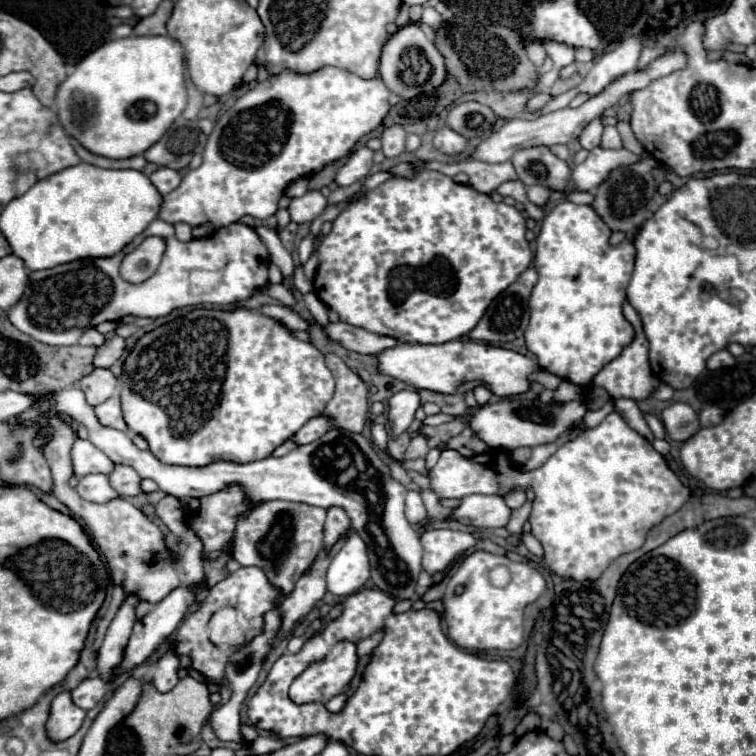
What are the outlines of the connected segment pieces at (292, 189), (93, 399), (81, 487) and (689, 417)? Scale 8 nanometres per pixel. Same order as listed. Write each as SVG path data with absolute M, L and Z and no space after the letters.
M304 177L304 179L294 181L294 183L288 187L286 195L288 195L288 197L302 197L306 191L308 191L308 179Z
M98 369L86 375L86 379L80 379L78 387L86 393L90 405L100 405L118 391L118 379L110 369Z
M86 475L80 479L76 491L82 499L94 501L94 503L106 503L110 499L116 499L118 493L110 485L108 475Z
M672 403L662 411L662 423L666 427L668 439L684 443L700 431L698 413L688 403Z

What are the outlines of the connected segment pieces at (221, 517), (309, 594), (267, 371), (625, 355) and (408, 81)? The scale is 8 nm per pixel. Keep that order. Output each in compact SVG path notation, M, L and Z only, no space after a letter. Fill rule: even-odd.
M218 491L218 495L202 497L202 511L190 515L190 527L204 543L204 557L216 559L234 537L238 515L250 505L242 503L242 491Z
M348 529L348 533L342 539L338 539L332 545L330 551L320 549L318 555L316 555L316 559L312 561L310 569L298 579L294 591L290 593L290 597L282 605L282 617L284 619L282 619L280 635L288 635L290 629L292 629L292 625L300 617L308 615L308 611L324 597L324 593L326 593L326 569L328 569L332 557L340 551L340 547L344 545L344 541L348 539L350 533L354 533L354 529Z
M194 309L150 333L146 333L130 351L124 373L120 377L122 383L122 411L128 427L134 433L140 433L148 439L150 451L162 461L172 465L190 465L190 467L204 467L214 461L232 461L232 463L252 463L260 459L272 457L274 449L280 447L286 439L290 439L302 425L306 425L312 417L322 413L322 407L330 401L330 395L334 395L334 377L330 375L330 369L324 365L324 355L310 343L300 341L288 333L284 325L278 325L276 319L266 317L262 313L254 313L248 309L236 309L236 311L214 311L214 309Z
M624 303L624 315L626 315L626 319L634 325L634 329L636 329L636 339L622 351L620 357L616 357L614 361L610 361L610 363L594 377L594 381L592 381L592 385L590 385L588 389L592 389L592 387L604 387L614 399L634 399L634 401L644 401L644 399L648 399L648 397L658 389L660 381L654 377L654 373L652 373L652 369L650 369L650 363L648 363L648 343L646 343L646 337L642 335L642 325L638 323L638 313L634 311L634 307L630 307L630 303Z
M408 23L386 41L378 73L392 93L402 95L404 99L412 99L420 93L430 93L434 91L434 87L442 85L442 79L446 79L446 65L442 63L442 55L438 55L432 39L422 31L420 23Z

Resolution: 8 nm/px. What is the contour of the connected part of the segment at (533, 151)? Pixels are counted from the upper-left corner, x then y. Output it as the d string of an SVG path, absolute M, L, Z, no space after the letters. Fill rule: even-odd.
M528 147L512 155L512 165L524 185L546 185L554 191L564 191L570 177L566 161L558 159L548 147Z

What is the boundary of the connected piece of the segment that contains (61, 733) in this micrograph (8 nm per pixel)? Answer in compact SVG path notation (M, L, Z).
M62 691L52 701L46 731L48 731L50 739L58 739L58 741L68 739L70 735L74 735L80 729L84 717L86 717L86 711L74 705L70 691Z

